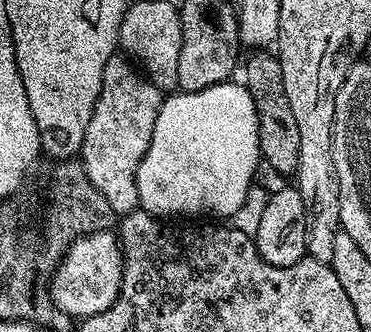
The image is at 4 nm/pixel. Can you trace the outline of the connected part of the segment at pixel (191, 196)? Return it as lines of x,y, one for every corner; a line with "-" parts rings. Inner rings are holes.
227,79
221,81
219,85
212,87
204,87
204,91
196,91
195,93
175,92
173,95
167,96
163,100
156,116
156,127
152,127
152,143
148,147
148,151
144,155
144,159
140,159
140,167
136,171
136,187
138,188
138,204
146,213
150,213
153,217
159,219
182,219
178,217
202,217
198,219
230,219
240,210
241,205
245,201
246,193
250,187
255,184
254,172
257,170
260,160
258,149
258,125
256,119
256,107
254,100
245,84
238,83
233,85
233,80

